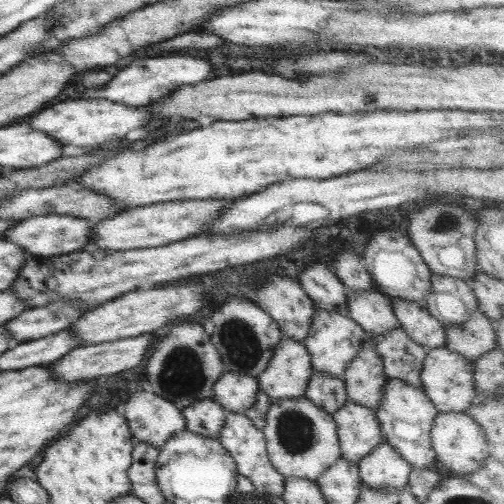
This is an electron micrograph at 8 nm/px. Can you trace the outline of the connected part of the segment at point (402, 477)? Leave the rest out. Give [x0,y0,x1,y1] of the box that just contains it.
[358,439,413,492]

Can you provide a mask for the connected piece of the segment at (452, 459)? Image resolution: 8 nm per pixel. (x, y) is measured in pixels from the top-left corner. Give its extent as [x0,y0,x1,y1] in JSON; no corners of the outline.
[430,412,488,478]

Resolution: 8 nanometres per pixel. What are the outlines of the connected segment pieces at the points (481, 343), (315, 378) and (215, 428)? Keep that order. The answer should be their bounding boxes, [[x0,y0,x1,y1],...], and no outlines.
[[444,311,497,365],[304,371,348,415],[182,399,226,439]]

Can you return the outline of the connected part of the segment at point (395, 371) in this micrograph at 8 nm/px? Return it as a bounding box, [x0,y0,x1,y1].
[376,327,426,388]

